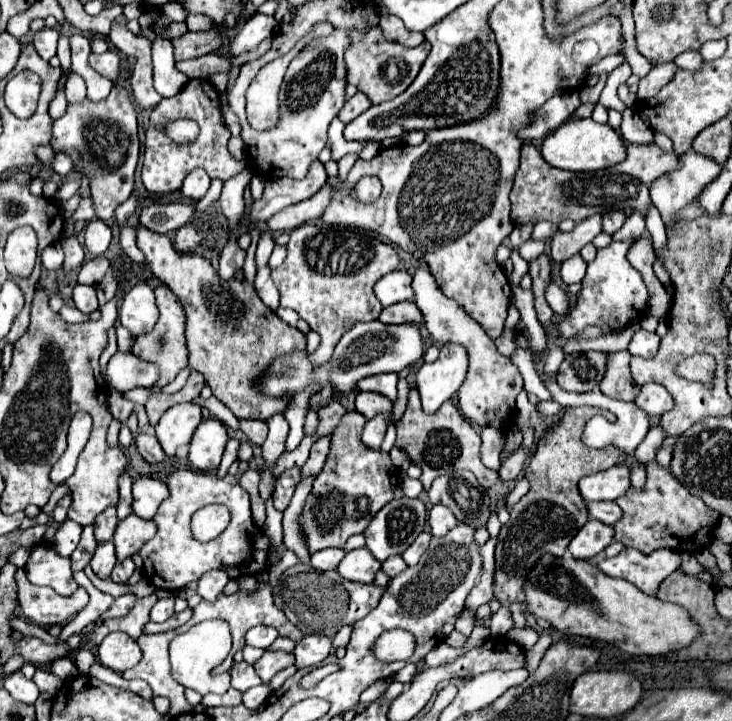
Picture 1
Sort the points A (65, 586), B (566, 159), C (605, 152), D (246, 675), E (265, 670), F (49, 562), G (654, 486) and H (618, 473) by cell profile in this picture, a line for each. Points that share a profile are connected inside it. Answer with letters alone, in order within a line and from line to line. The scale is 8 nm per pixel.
A F
B C
D
E
G
H

